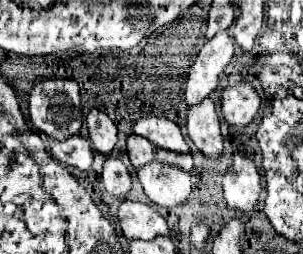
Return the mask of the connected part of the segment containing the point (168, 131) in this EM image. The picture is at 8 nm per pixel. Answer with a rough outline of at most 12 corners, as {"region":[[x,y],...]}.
{"region":[[143,115],[133,131],[155,145],[189,151],[179,125],[157,115]]}

